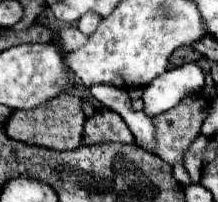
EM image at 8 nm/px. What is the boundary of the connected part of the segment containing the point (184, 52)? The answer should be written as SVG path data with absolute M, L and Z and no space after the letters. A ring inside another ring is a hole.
M178 47L176 53L170 57L170 65L184 65L188 61L200 61L202 55L198 55L192 47Z

